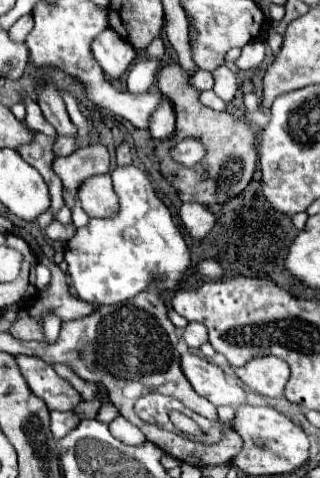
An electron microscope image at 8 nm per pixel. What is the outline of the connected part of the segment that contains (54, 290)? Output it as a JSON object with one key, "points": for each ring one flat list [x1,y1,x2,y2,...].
{"points":[[36,250,36,254,38,254,40,264,44,264,44,266,50,268,52,282,26,308,26,312,32,318,40,320,40,314,44,310,52,310,62,320,76,320,76,318,84,318,84,316,88,316,88,314,92,314,92,312,98,310,96,304,84,302,84,300,80,300,80,298,76,298,76,296,70,294,70,288,68,288,68,282,66,282,66,274,58,268,58,264,54,264,54,260,46,258,46,254,42,250]]}

